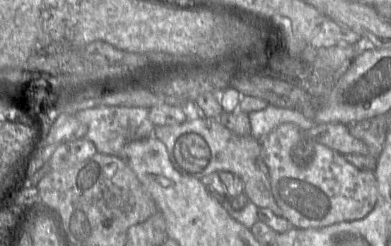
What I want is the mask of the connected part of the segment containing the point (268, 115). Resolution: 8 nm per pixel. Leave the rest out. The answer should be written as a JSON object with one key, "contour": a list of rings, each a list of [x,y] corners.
{"contour":[[[268,105],[265,109],[248,113],[251,124],[251,136],[263,139],[272,130],[283,123],[293,123],[302,130],[315,127],[317,124],[306,118],[299,110]]]}

